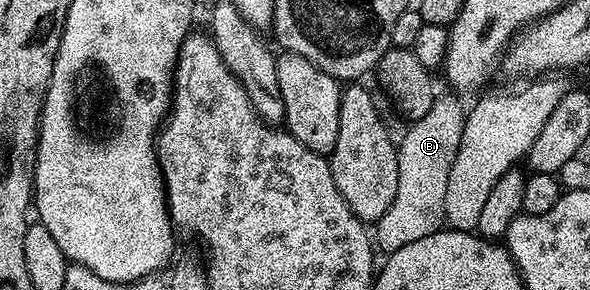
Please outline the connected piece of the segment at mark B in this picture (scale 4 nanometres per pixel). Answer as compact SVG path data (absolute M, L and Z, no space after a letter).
M447 93L435 97L426 115L413 121L397 143L398 189L394 203L390 204L374 228L375 243L385 253L392 253L415 240L422 240L445 225L446 184L449 182L454 156L461 144L466 117L466 108L461 104L463 101L455 93Z

